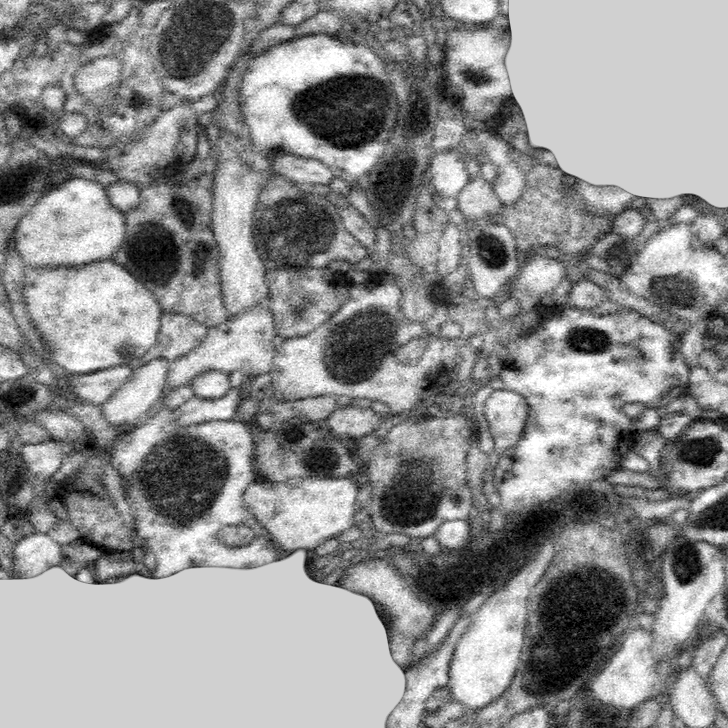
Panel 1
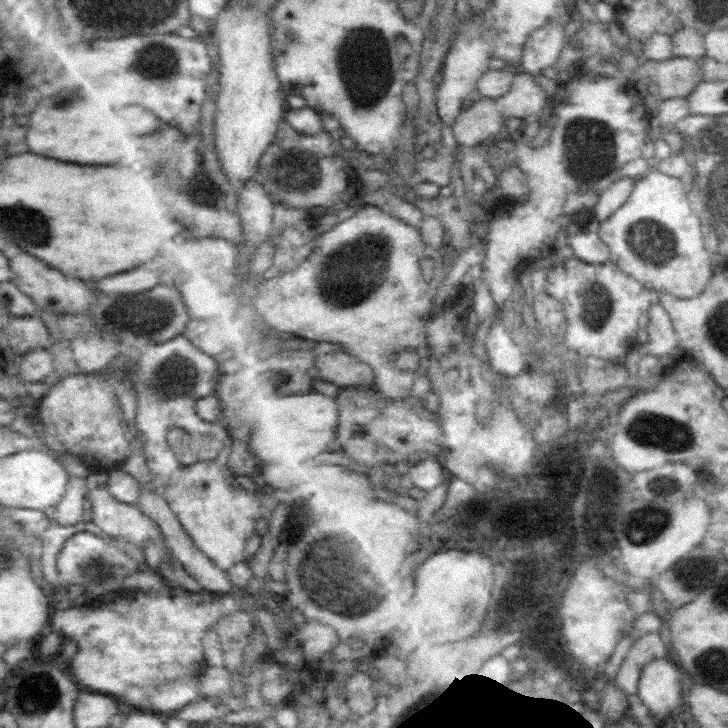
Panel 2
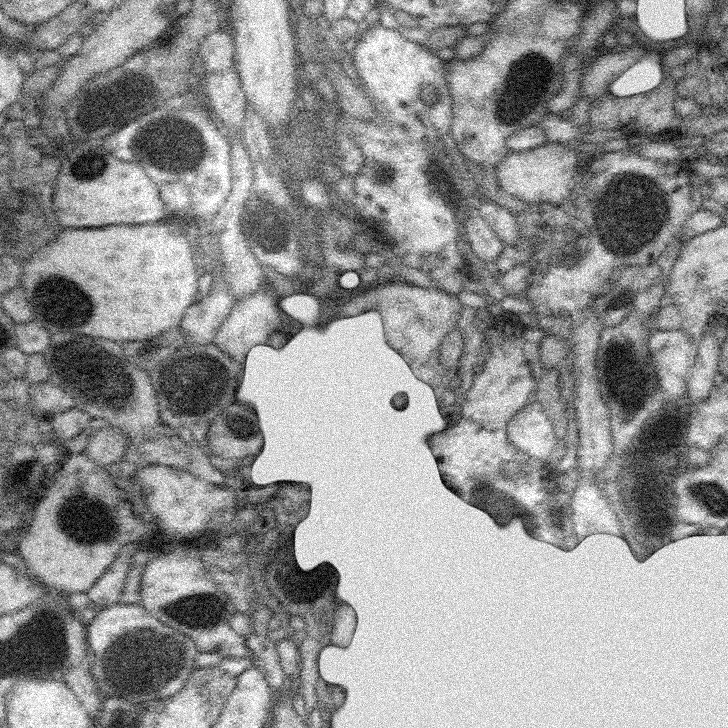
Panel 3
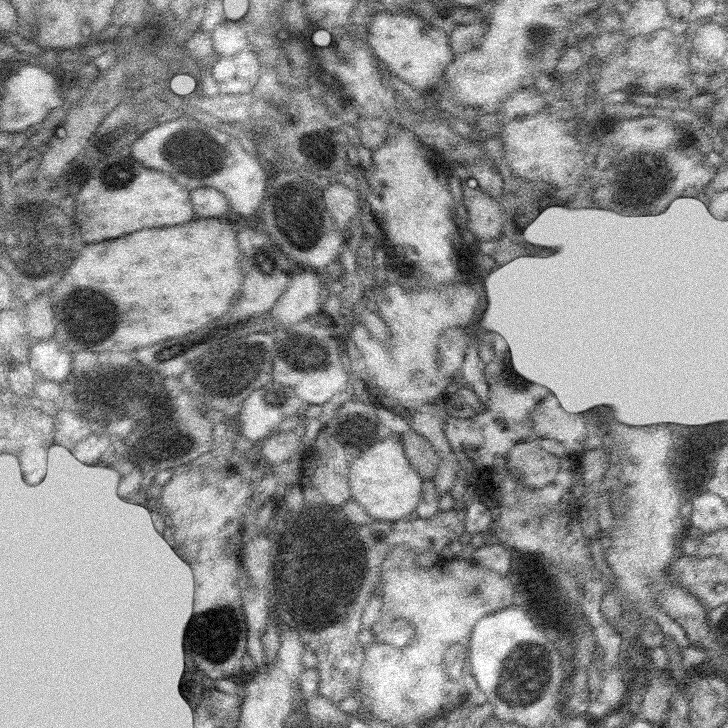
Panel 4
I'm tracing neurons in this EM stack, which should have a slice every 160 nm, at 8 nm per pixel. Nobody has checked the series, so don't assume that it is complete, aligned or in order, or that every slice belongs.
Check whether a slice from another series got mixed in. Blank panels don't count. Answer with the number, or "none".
none

